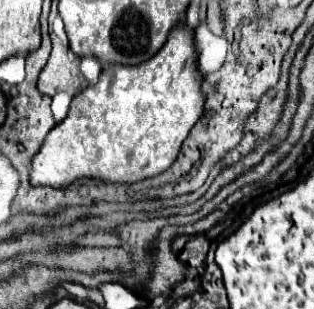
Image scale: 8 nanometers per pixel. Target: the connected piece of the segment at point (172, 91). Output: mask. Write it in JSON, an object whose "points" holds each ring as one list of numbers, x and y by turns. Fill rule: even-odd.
{"points":[[180,21,154,57,138,65,104,65,100,79,94,85,84,87,72,99,66,119,46,135,40,153,30,165,30,183,62,189,80,177,96,177,108,183,136,183,160,175,174,163,182,141,202,117,204,105,206,93,204,75,200,73,196,57,196,31]]}

